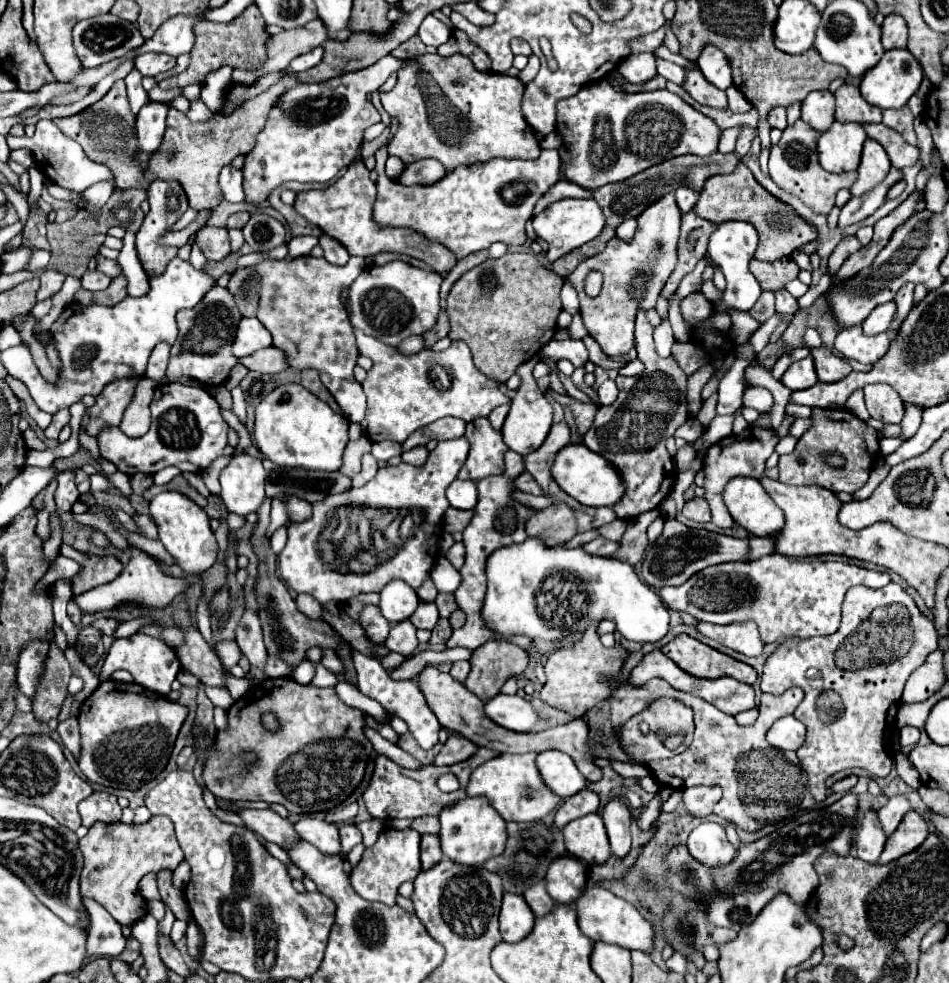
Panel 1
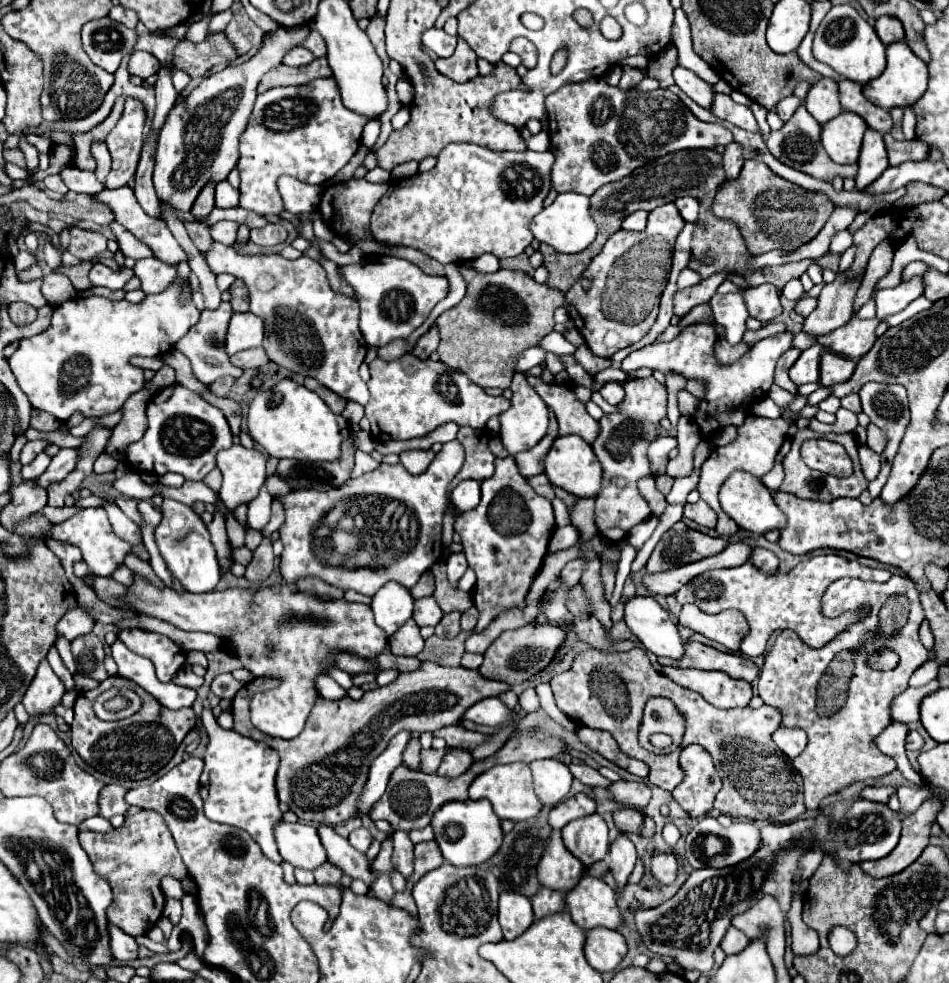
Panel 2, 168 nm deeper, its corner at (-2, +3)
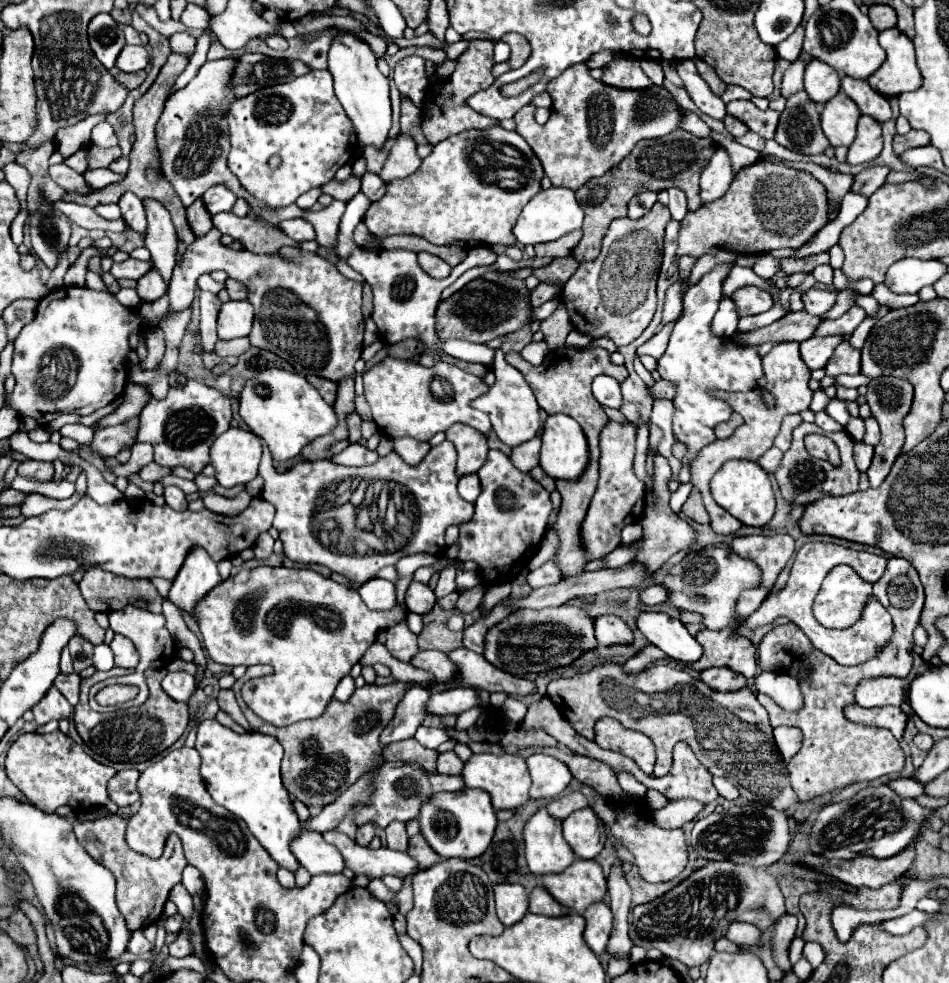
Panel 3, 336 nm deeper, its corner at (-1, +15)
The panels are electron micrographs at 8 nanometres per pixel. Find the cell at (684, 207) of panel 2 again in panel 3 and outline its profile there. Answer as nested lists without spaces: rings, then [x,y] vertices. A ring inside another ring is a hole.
[[[668,188],[668,194],[670,194],[668,210],[670,210],[672,218],[680,222],[680,220],[686,216],[686,212],[688,212],[688,208],[686,208],[686,196],[684,196],[684,192],[678,190],[678,188]]]

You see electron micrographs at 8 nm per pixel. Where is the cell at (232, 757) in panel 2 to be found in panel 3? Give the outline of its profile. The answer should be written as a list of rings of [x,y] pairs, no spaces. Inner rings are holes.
[[[204,720],[198,726],[196,750],[202,758],[202,778],[216,804],[224,806],[228,812],[244,820],[258,842],[278,862],[278,866],[296,874],[300,862],[292,854],[290,844],[300,834],[302,824],[288,798],[288,790],[282,786],[280,780],[280,742],[260,732],[236,734],[224,728],[218,720]]]

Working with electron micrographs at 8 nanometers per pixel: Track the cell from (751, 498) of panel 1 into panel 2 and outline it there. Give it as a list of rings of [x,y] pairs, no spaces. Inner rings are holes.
[[[735,472],[731,474],[725,484],[719,490],[719,502],[721,508],[737,522],[739,528],[755,532],[755,534],[765,534],[769,530],[781,530],[785,528],[785,514],[777,508],[777,504],[773,502],[773,496],[769,492],[769,488],[755,476],[751,476],[749,472]]]

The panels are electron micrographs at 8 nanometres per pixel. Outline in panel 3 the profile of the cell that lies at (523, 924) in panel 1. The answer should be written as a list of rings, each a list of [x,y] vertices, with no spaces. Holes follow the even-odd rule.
[[[494,884],[496,914],[504,926],[516,924],[528,912],[528,892],[520,884]]]

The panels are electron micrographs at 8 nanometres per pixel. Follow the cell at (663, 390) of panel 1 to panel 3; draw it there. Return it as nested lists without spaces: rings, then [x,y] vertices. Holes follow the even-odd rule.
[[[616,424],[608,426],[600,434],[600,480],[596,494],[590,502],[586,518],[580,526],[580,544],[586,550],[586,560],[598,560],[610,554],[620,546],[620,530],[626,524],[638,522],[644,510],[644,482],[640,482],[632,470],[634,462],[634,424]]]

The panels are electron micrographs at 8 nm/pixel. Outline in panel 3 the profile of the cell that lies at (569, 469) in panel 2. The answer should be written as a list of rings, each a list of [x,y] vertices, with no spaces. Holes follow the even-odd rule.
[[[552,414],[542,428],[542,470],[558,480],[576,480],[588,464],[588,442],[578,422],[566,414]]]

